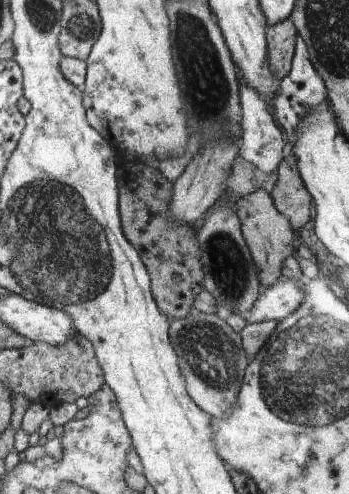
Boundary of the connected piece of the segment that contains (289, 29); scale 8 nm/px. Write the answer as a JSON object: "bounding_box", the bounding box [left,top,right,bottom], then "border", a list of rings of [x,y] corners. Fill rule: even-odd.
{"bounding_box":[268,19,298,81],"border":[[[292,19],[268,27],[268,61],[273,74],[280,81],[289,75],[293,68],[298,33]]]}

